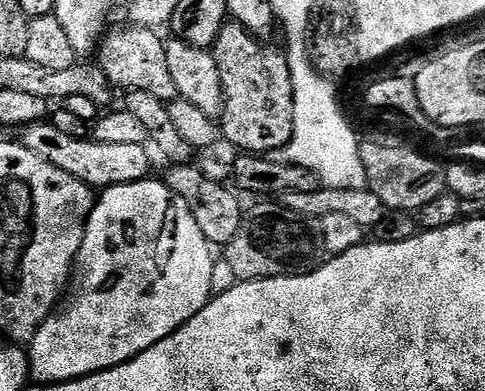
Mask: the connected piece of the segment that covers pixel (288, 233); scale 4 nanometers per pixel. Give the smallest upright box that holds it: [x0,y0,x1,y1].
[223,202,327,281]

